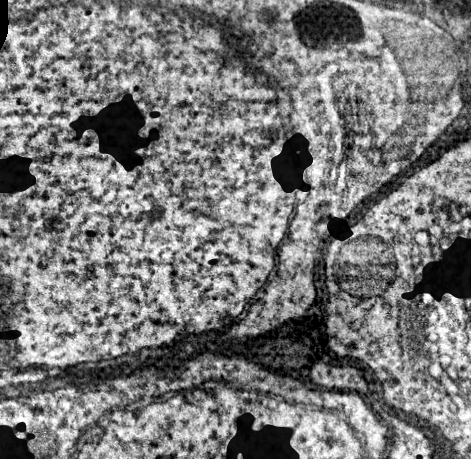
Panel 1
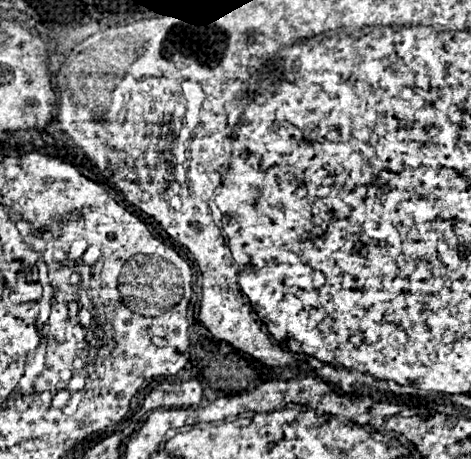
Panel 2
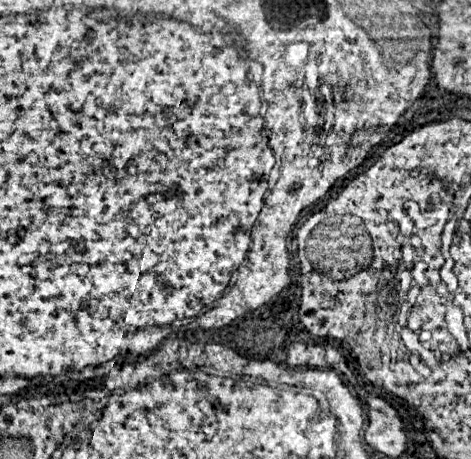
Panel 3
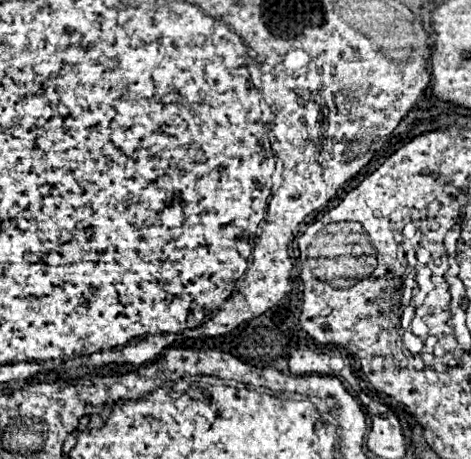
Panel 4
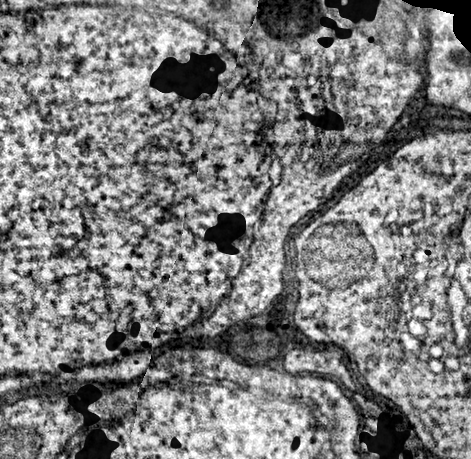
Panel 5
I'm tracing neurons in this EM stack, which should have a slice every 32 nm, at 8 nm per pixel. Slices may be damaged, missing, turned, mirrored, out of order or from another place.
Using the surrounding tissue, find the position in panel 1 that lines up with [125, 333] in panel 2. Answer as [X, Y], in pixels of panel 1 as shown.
[388, 318]

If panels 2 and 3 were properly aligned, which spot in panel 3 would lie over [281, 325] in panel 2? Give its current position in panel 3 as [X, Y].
[208, 284]

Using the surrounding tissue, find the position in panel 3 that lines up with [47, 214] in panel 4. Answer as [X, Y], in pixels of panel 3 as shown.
[37, 230]

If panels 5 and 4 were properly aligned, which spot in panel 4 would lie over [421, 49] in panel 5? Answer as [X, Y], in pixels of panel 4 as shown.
[423, 50]

